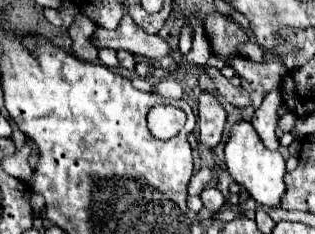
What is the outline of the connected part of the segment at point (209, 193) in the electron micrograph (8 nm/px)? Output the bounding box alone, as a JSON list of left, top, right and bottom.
[201,186,225,212]

